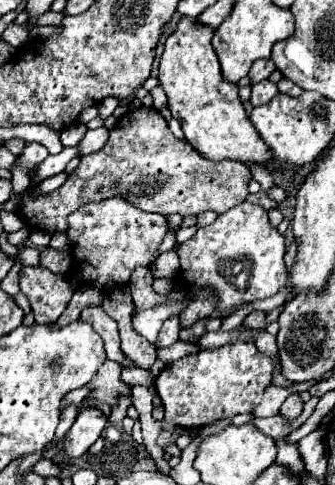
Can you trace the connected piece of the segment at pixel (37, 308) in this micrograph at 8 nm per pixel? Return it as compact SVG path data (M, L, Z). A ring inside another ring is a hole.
M22 266L20 290L32 306L38 324L54 324L76 292L70 274L54 274L40 266Z

